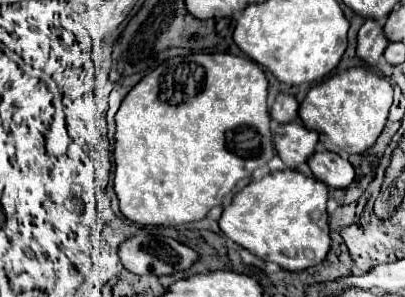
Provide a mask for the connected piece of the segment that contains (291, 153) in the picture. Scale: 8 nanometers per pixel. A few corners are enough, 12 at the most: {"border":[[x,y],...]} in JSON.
{"border":[[303,123],[279,125],[275,149],[289,169],[315,153],[319,135]]}

